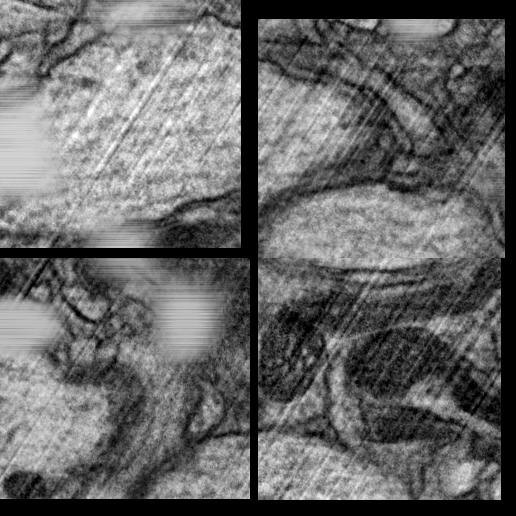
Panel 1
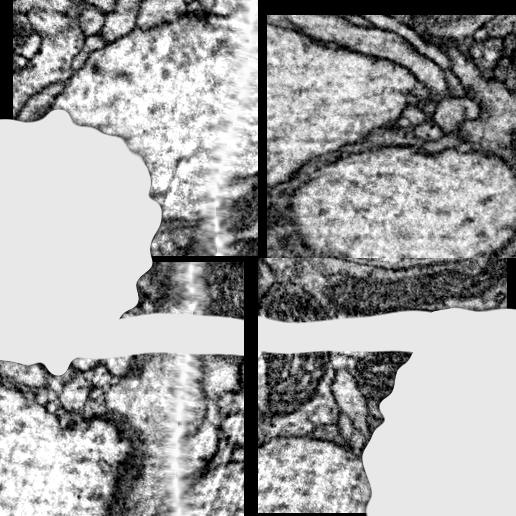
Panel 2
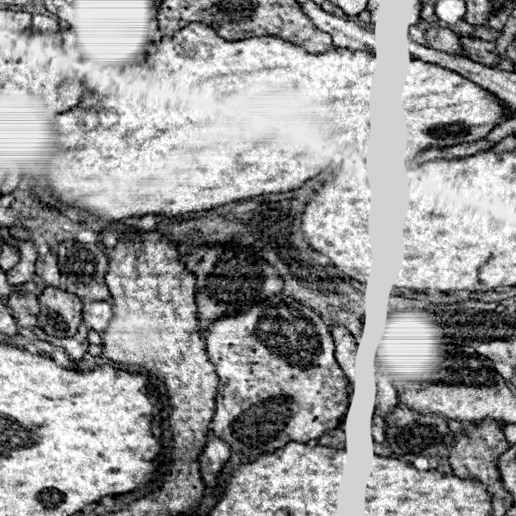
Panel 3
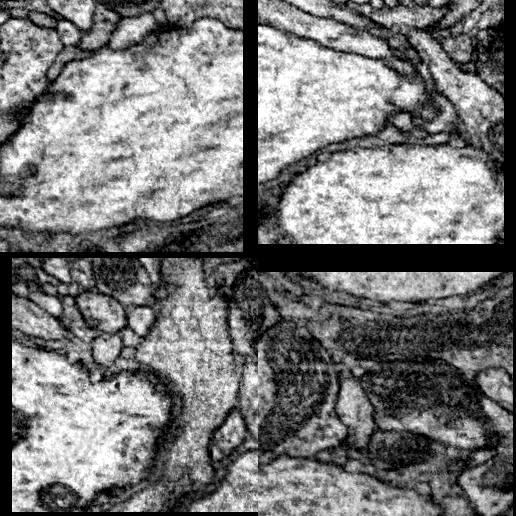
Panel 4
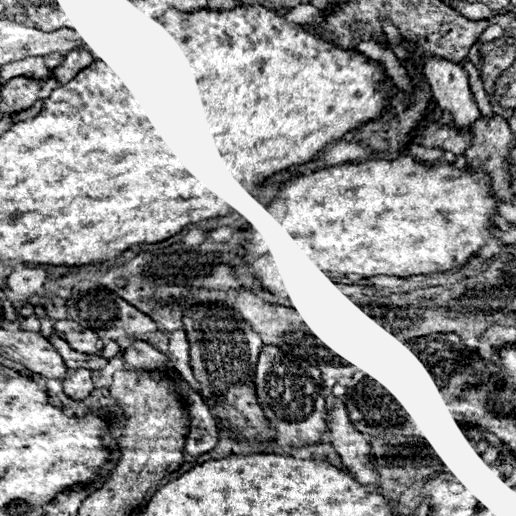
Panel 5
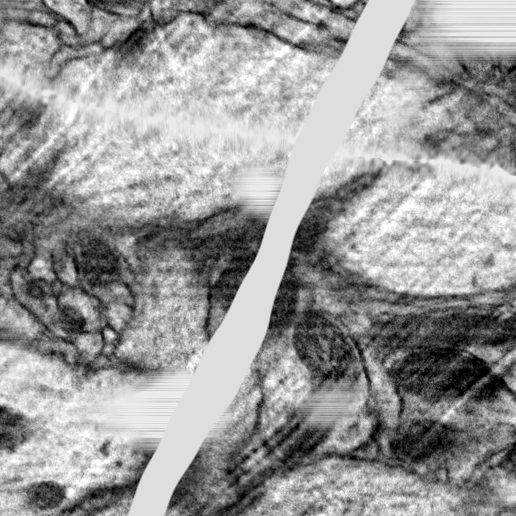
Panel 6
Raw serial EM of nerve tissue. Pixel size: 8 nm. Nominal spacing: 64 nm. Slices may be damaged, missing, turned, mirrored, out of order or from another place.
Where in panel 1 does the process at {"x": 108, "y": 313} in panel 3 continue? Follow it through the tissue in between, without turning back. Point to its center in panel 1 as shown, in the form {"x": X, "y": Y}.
{"x": 138, "y": 316}

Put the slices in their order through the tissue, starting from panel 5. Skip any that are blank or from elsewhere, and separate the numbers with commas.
5, 1, 2, 4, 6, 3

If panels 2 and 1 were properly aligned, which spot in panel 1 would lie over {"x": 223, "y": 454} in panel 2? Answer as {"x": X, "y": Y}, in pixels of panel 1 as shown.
{"x": 230, "y": 424}

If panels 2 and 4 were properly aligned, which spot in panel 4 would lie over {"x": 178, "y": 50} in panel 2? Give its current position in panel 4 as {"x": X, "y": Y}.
{"x": 149, "y": 64}

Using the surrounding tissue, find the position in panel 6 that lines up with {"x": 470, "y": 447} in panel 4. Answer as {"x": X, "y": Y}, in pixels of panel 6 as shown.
{"x": 487, "y": 437}

